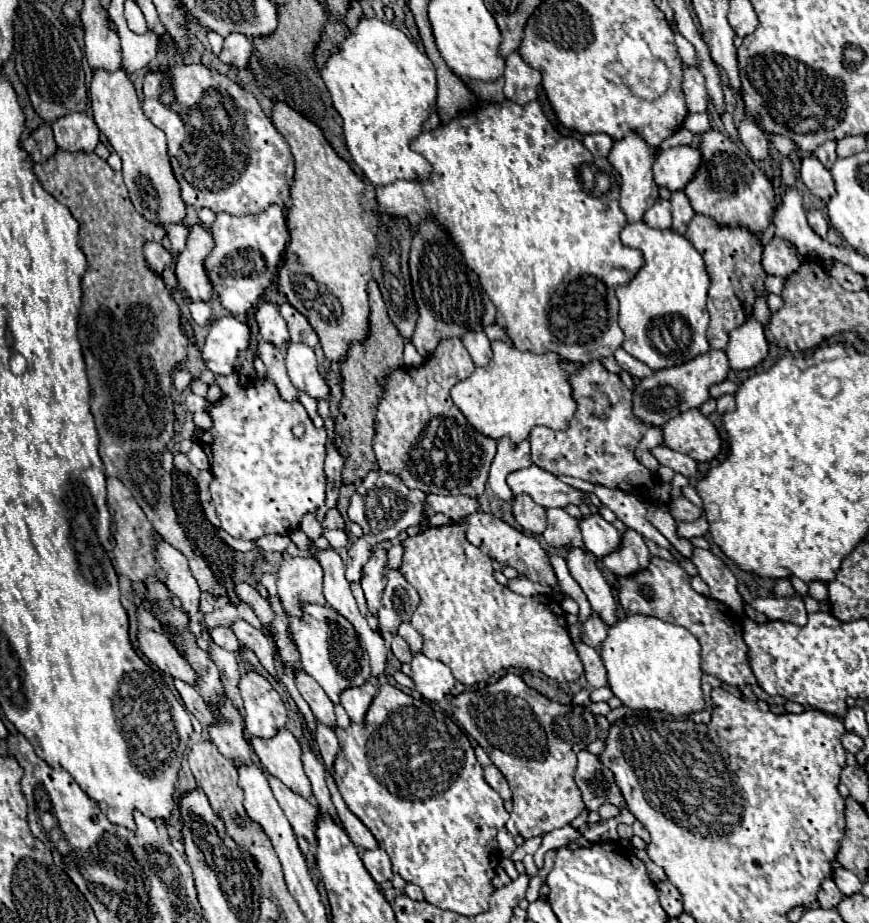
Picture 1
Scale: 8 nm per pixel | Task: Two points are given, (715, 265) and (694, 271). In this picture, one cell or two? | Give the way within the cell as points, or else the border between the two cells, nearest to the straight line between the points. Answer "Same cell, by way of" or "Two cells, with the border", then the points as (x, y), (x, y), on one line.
Two cells, with the border (685, 235), (694, 245), (694, 248), (702, 255), (706, 265), (706, 272), (710, 277), (710, 287), (707, 293), (709, 324)

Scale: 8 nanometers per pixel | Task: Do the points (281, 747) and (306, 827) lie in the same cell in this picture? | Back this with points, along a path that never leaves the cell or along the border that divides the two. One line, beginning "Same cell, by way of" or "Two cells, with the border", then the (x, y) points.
Two cells, with the border (267, 775), (275, 776), (286, 784), (292, 792), (300, 794), (306, 800), (312, 801)

